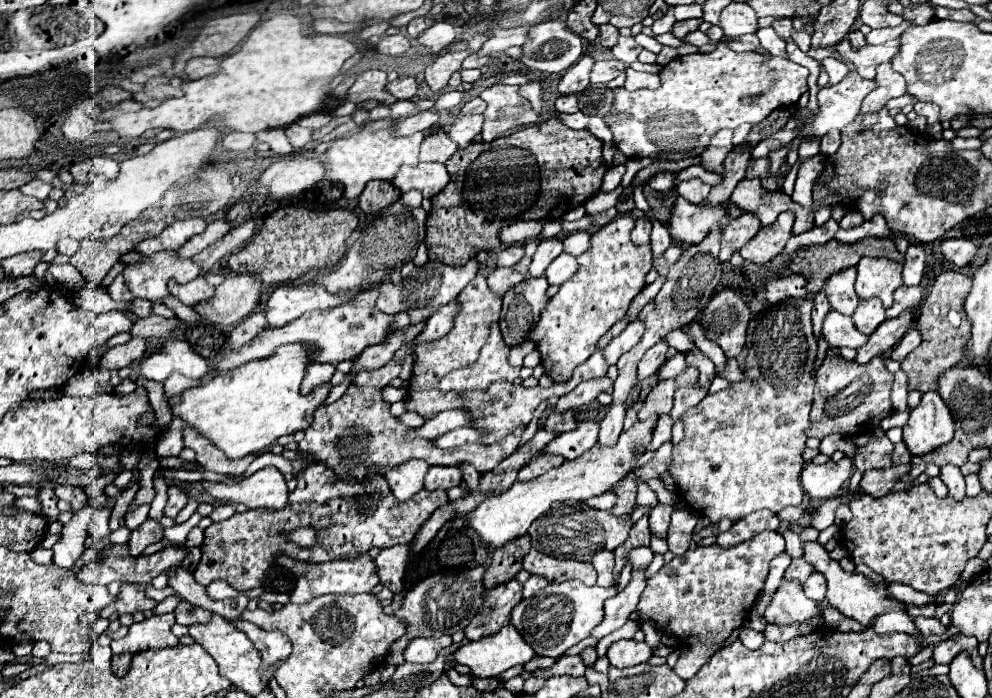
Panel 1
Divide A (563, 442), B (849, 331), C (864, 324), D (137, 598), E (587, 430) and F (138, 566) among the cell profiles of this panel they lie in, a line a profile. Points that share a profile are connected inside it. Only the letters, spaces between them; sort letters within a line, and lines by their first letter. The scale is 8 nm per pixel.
A E
B
C
D
F

